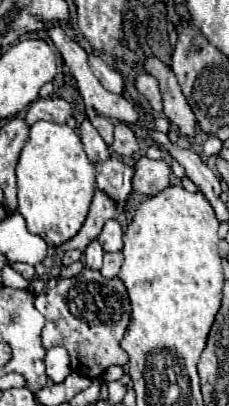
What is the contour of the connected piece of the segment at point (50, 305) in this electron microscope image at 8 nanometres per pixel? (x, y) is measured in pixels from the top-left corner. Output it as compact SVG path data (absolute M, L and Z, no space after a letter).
M89 268L75 278L51 278L43 292L35 296L35 308L47 318L41 332L43 348L63 346L71 356L73 372L87 378L99 378L109 366L127 364L127 352L119 342L129 324L131 304L119 278L107 280L97 270Z

